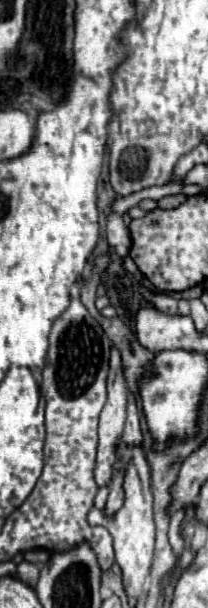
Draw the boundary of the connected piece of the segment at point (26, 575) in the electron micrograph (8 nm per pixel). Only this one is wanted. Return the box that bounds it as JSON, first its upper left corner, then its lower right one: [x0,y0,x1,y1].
[16,562,38,586]

